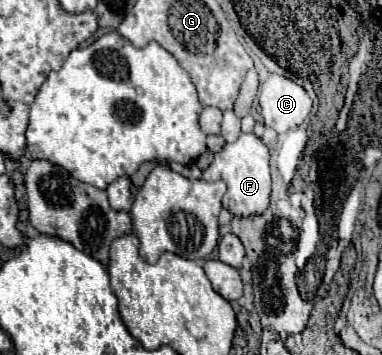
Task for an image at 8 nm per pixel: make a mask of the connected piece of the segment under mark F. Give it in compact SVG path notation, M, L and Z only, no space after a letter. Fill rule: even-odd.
M240 134L236 142L226 144L220 152L214 154L212 164L202 174L204 180L224 180L228 190L224 194L224 208L234 216L252 216L262 214L268 208L270 198L270 166L268 166L268 148L256 134Z

